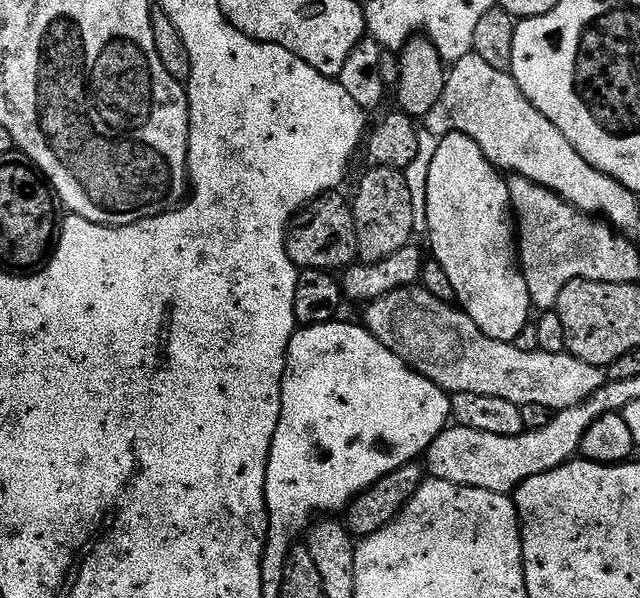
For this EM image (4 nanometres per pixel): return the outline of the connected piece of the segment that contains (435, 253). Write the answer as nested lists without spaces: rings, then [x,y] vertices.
[[[448,131],[439,142],[438,151],[434,151],[434,163],[430,163],[430,183],[426,183],[426,240],[432,244],[431,256],[450,278],[459,308],[478,323],[480,330],[490,335],[490,339],[515,342],[516,336],[530,324],[528,312],[533,312],[534,306],[526,279],[520,272],[518,230],[505,174],[492,165],[490,159],[482,155],[482,147],[466,135]]]

